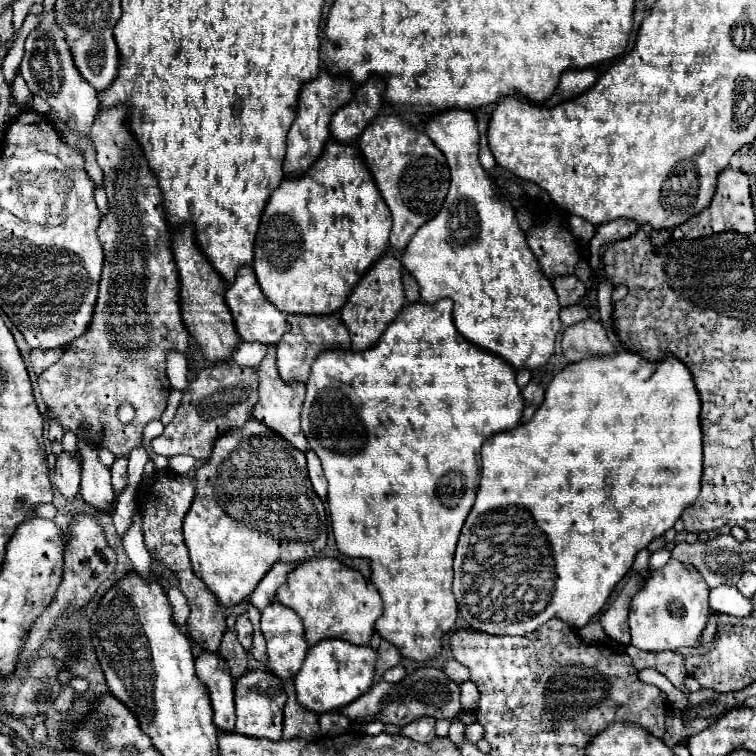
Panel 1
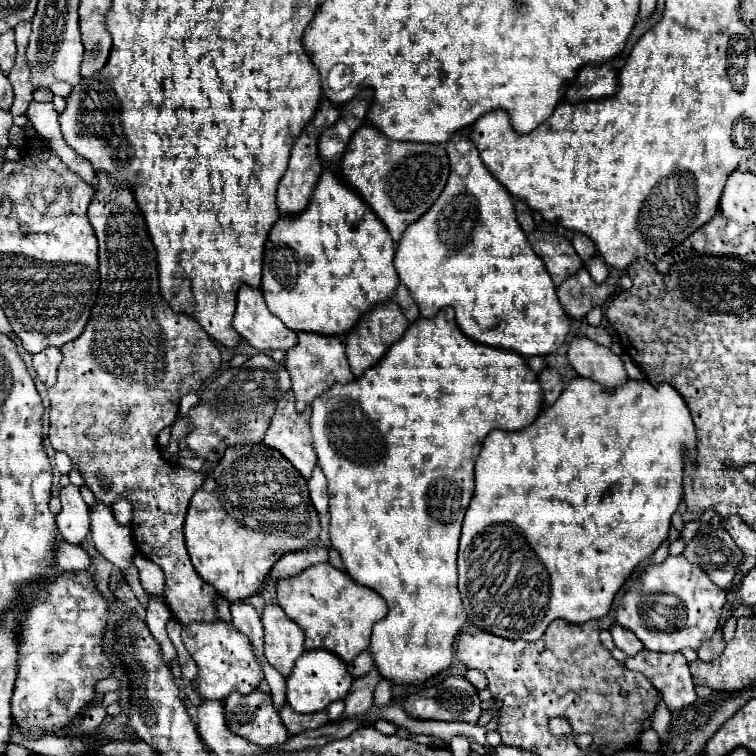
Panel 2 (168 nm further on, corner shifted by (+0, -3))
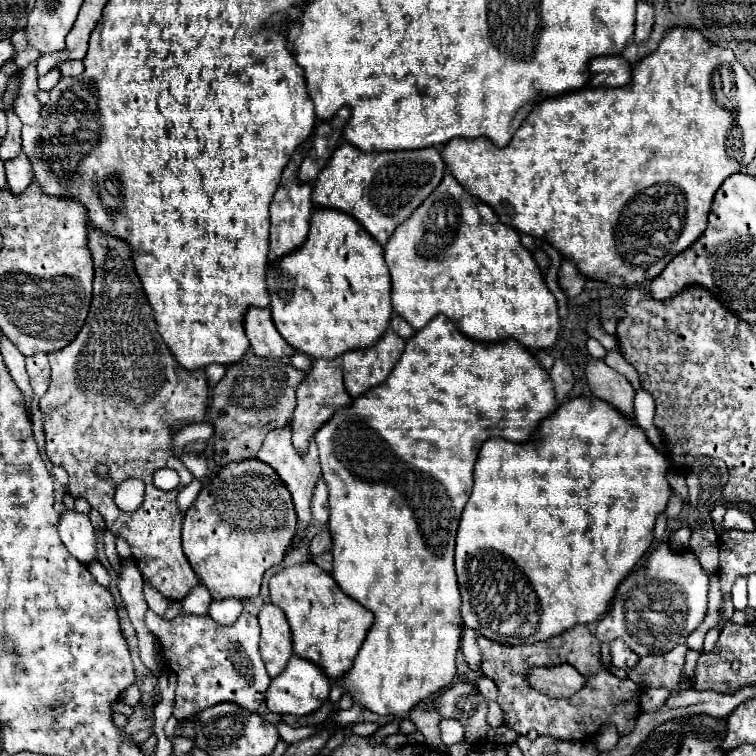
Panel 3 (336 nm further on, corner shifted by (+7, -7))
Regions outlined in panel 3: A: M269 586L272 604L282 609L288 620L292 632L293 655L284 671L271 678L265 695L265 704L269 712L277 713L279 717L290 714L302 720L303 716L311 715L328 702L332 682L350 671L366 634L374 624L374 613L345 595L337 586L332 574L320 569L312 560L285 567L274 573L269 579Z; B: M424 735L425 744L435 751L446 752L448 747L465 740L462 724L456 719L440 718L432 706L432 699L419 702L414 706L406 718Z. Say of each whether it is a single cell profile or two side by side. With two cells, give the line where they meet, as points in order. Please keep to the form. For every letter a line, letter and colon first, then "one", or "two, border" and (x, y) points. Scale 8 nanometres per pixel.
A: two, border (293, 654), (295, 653), (313, 662), (333, 681)
B: two, border (441, 718), (438, 724), (440, 738), (448, 746)

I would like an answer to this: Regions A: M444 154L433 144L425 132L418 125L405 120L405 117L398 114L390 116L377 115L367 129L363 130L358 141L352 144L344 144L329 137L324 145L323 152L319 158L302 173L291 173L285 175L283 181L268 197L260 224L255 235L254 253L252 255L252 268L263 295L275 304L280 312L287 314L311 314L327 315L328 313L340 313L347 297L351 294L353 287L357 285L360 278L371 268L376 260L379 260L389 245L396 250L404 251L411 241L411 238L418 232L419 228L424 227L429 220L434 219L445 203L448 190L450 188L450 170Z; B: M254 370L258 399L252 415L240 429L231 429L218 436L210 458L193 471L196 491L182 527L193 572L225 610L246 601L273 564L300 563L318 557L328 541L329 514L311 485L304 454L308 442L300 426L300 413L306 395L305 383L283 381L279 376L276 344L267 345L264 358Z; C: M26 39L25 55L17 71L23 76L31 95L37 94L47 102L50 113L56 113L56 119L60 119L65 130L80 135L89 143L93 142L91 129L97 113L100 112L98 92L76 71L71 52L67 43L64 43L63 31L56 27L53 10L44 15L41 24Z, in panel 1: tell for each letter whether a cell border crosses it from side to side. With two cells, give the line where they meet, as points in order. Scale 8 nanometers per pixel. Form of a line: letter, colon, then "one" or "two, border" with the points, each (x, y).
A: two, border (356, 143), (375, 185), (389, 210), (391, 216), (390, 244)
B: two, border (252, 414), (264, 425), (278, 432), (303, 452)
C: one

